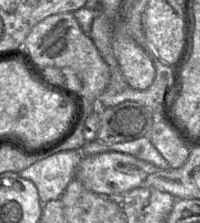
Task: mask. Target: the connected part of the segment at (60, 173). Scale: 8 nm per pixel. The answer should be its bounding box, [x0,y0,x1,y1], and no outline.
[18,150,82,204]

